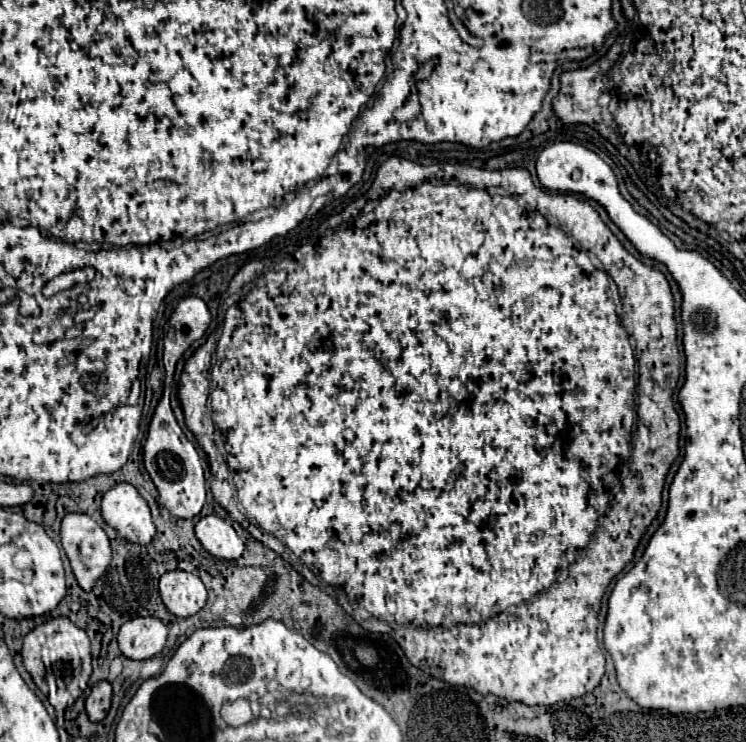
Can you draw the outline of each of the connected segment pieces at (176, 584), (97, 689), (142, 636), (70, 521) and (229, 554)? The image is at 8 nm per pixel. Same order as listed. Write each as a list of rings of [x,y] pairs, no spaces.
[[[167,571],[159,579],[159,593],[175,617],[191,617],[207,603],[207,589],[201,579],[187,571]]]
[[[99,681],[93,689],[91,695],[85,701],[87,715],[91,721],[101,721],[105,719],[109,707],[111,707],[111,697],[113,697],[113,687],[109,681]]]
[[[137,617],[121,625],[119,649],[129,659],[149,659],[163,651],[167,627],[157,617]]]
[[[67,513],[61,521],[61,545],[69,557],[73,575],[79,583],[79,587],[89,593],[95,587],[95,581],[105,573],[107,565],[111,563],[111,547],[109,547],[109,537],[105,531],[85,513]]]
[[[217,515],[201,517],[195,525],[195,533],[205,551],[209,551],[217,559],[239,559],[245,549],[233,525]]]

